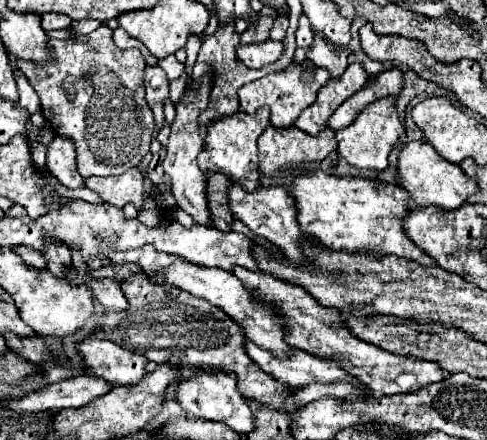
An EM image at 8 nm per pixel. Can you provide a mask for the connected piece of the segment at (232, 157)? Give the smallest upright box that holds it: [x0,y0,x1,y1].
[200,108,270,192]

